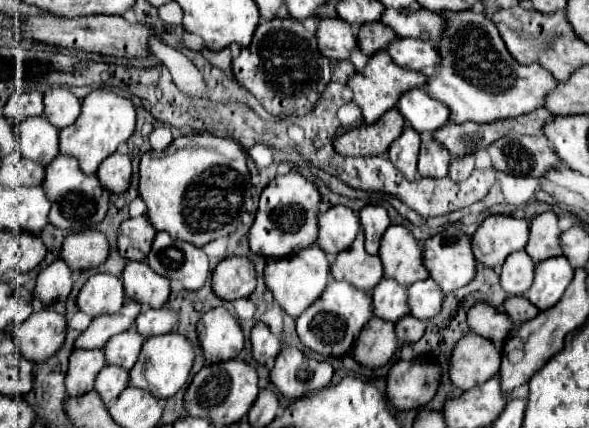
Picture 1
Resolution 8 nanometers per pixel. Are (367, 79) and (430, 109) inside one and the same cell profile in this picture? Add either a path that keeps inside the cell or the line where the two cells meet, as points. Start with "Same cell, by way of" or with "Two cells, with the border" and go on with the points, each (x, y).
Two cells, with the border (397, 107), (400, 98), (406, 92), (409, 92), (414, 88), (425, 87)

